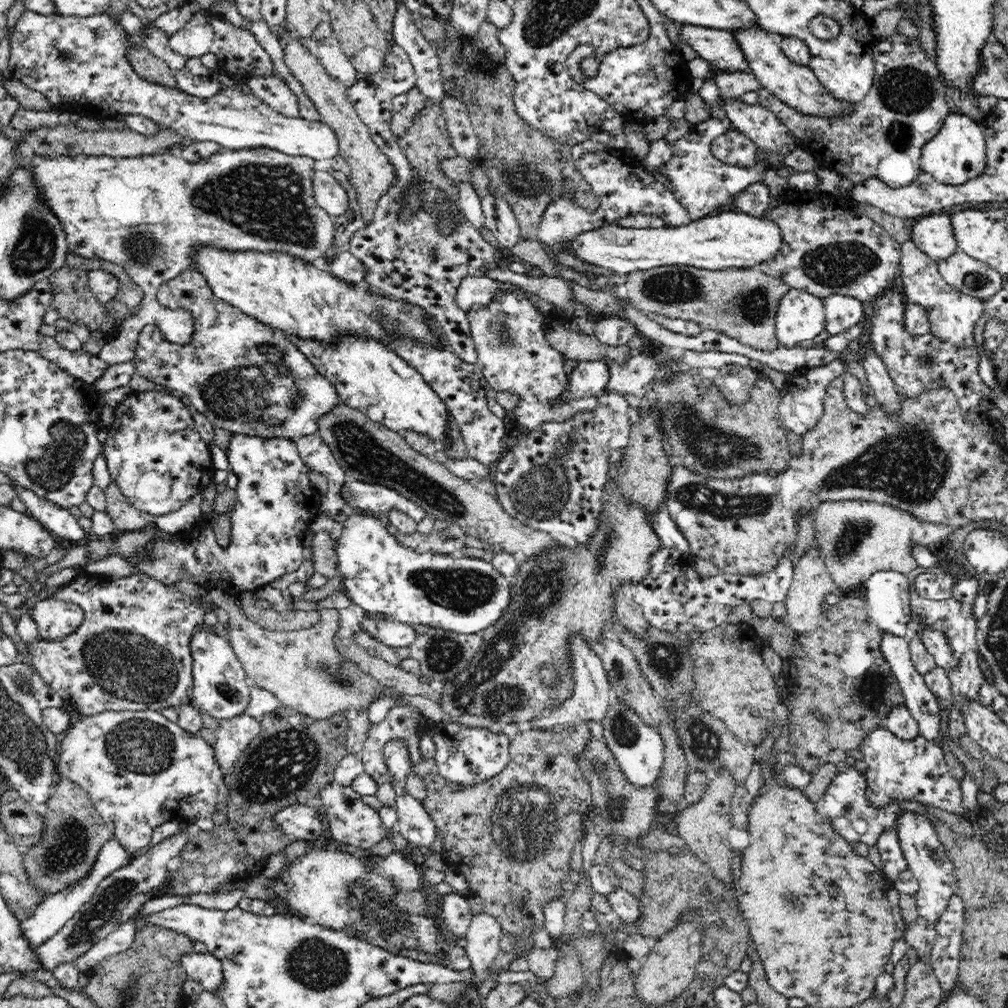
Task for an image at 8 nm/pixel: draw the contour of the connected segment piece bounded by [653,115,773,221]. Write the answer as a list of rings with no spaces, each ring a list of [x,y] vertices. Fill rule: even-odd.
[[[727,115],[714,116],[710,120],[694,125],[672,146],[672,156],[664,164],[653,167],[653,170],[660,176],[666,176],[666,180],[673,188],[672,194],[674,194],[676,202],[682,206],[684,214],[687,214],[690,221],[698,221],[709,215],[733,209],[736,196],[749,186],[762,183],[762,180],[766,178],[766,171],[773,166],[769,162],[771,159],[769,153],[761,149],[756,150],[754,162],[750,162],[746,166],[732,166],[716,159],[710,151],[712,140],[732,129],[736,128]]]

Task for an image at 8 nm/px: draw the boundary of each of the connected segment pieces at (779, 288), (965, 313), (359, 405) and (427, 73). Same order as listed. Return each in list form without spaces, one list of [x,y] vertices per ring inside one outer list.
[[[663,265],[625,274],[622,289],[634,308],[672,318],[692,320],[705,329],[718,330],[727,337],[763,353],[780,350],[777,310],[782,297],[792,289],[786,280],[756,269],[705,270],[694,266]]]
[[[912,240],[901,244],[901,271],[904,292],[909,301],[921,304],[928,311],[932,333],[954,345],[977,346],[973,339],[975,322],[984,312],[984,302],[968,296],[948,285],[938,267],[938,262],[916,245]]]
[[[290,337],[289,341],[305,352],[316,370],[336,387],[342,405],[359,410],[372,423],[388,430],[418,433],[434,441],[439,450],[453,450],[453,439],[449,436],[452,418],[447,404],[418,370],[387,346],[365,343],[362,338],[346,338],[337,349],[326,350],[314,342],[302,342],[296,337]]]
[[[404,6],[398,10],[394,26],[393,36],[411,58],[415,75],[417,76],[416,89],[426,97],[428,106],[440,107],[441,102],[447,97],[442,86],[438,55],[430,43],[420,32],[420,29],[410,19]]]

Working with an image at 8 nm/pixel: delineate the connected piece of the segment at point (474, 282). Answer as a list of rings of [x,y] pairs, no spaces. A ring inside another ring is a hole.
[[[482,274],[467,275],[454,292],[454,303],[464,312],[479,304],[490,302],[494,292],[498,292],[499,281],[491,280]]]

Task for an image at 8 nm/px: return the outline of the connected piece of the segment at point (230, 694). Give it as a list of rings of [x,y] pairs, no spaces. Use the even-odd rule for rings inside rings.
[[[202,624],[202,632],[193,638],[192,702],[219,722],[229,721],[248,712],[252,684],[231,644],[227,643],[228,637],[214,635],[209,628]]]

